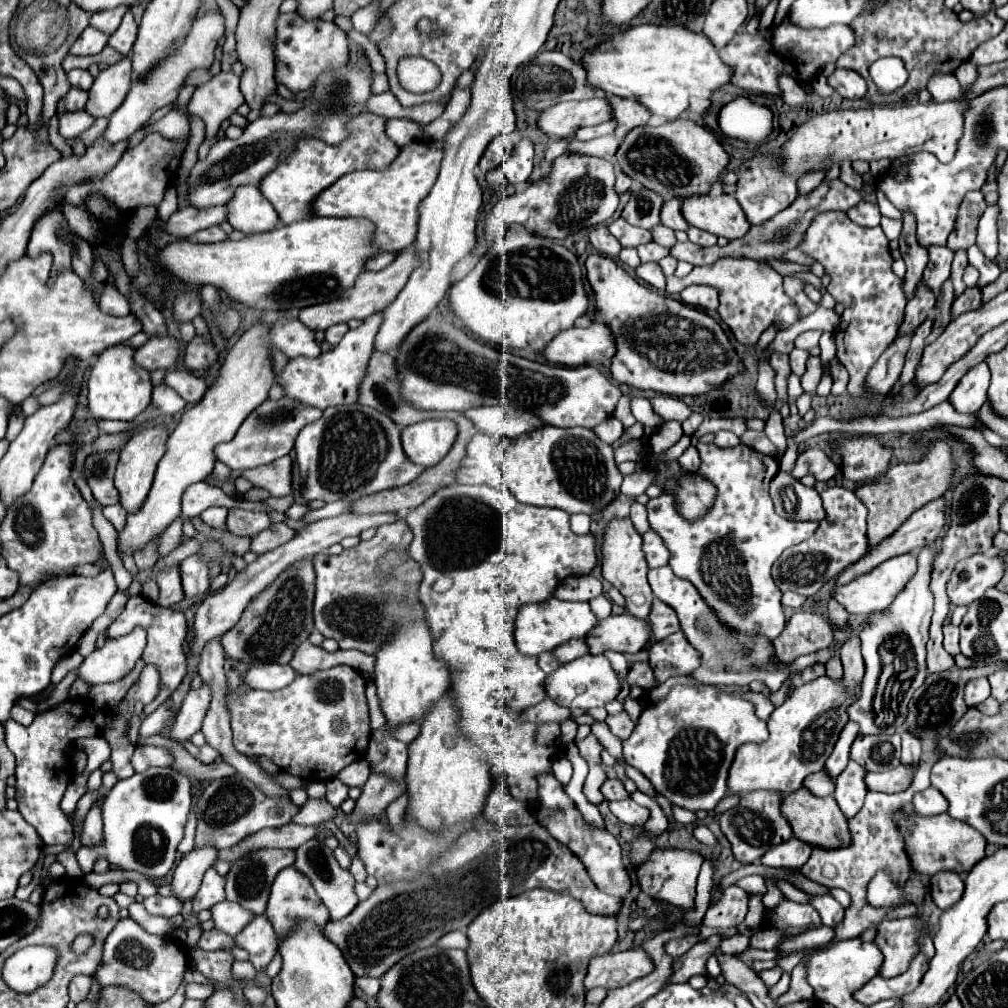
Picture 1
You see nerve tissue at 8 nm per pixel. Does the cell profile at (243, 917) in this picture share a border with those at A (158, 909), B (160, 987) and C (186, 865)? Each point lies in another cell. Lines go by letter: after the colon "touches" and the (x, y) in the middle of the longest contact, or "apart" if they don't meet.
A: apart
B: apart
C: apart

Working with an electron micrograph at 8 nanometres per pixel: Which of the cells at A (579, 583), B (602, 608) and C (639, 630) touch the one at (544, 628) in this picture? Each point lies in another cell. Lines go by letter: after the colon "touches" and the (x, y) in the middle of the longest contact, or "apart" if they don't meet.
A: touches (570, 600)
B: touches (593, 611)
C: touches (592, 629)

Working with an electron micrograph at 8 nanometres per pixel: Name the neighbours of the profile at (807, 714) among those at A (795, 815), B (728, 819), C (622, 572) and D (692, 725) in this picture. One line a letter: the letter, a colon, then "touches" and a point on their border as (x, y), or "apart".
A: touches (792, 791)
B: touches (763, 790)
C: apart
D: touches (739, 747)

